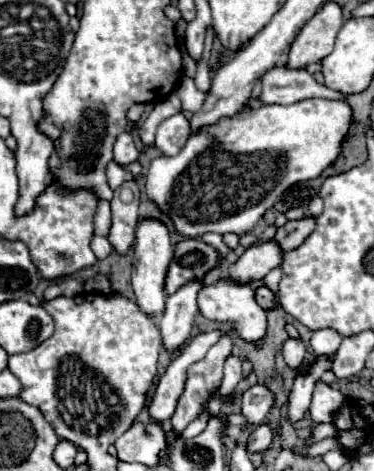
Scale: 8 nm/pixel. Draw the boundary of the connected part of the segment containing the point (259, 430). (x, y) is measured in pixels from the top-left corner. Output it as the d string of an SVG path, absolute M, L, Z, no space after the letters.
M267 424L257 426L251 432L249 440L247 440L247 450L249 452L263 452L263 450L267 450L271 446L271 442L273 442L273 436L275 436L275 432L271 430L271 426L267 426Z

